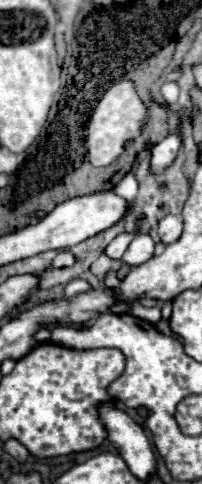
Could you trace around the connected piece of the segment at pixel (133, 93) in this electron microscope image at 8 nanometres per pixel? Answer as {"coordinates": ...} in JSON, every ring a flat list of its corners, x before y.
{"coordinates":[[121,80,113,84,99,100,87,126,85,146,89,162,93,166,109,166,111,162,115,162,123,154,127,142,135,140,135,136,143,132,143,124,147,124,147,106,139,98,135,84,131,84,131,80]]}

